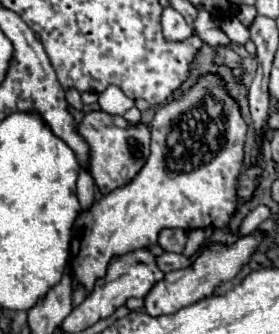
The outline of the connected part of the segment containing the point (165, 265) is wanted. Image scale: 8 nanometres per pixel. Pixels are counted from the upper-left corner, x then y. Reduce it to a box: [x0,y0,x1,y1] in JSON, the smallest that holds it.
[156,252,190,272]

